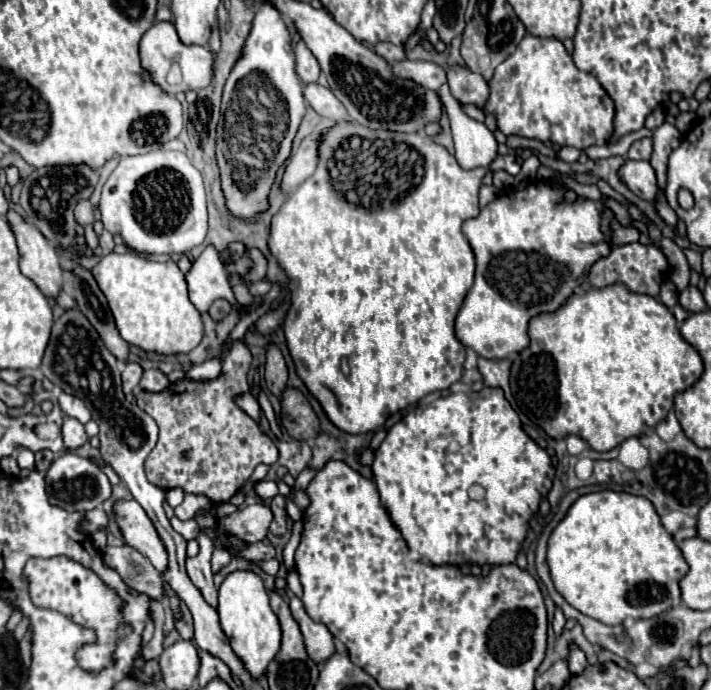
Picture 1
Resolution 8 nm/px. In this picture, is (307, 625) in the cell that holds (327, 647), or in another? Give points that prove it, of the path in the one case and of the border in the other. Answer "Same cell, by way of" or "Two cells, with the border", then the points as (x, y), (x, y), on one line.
Same cell, by way of (306, 631)

